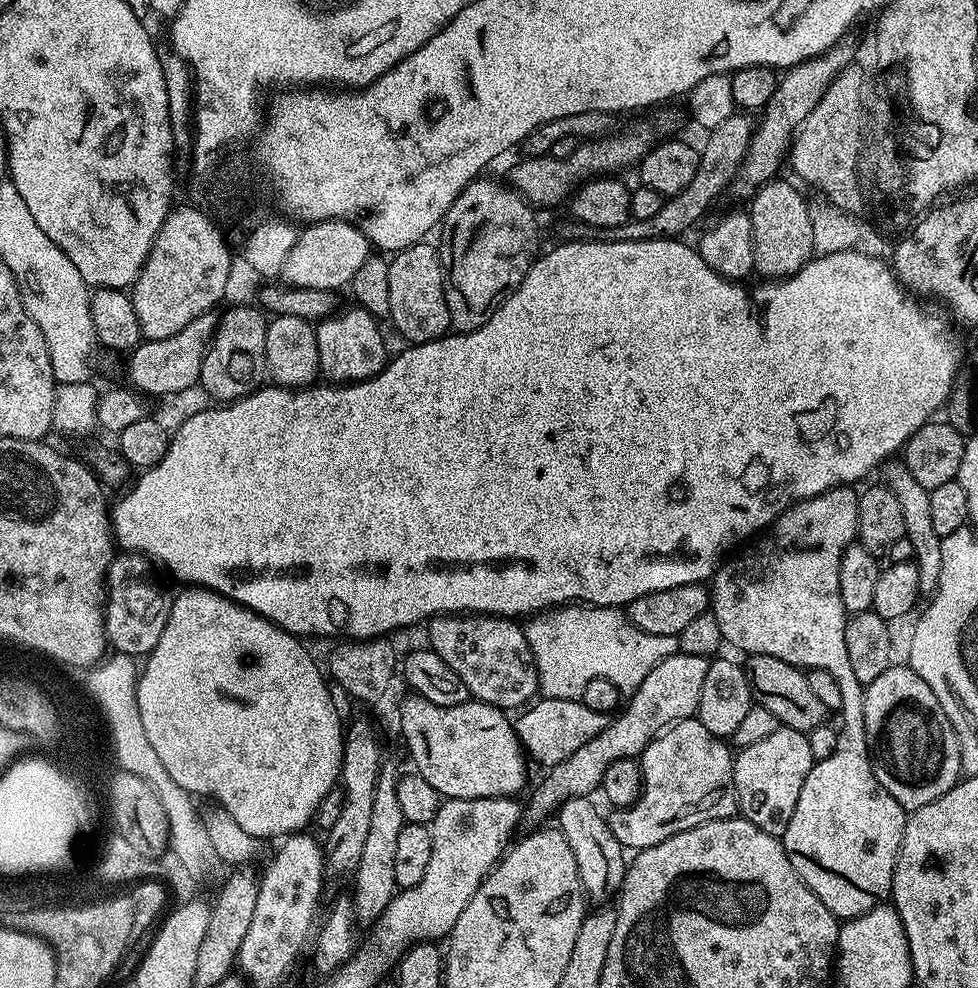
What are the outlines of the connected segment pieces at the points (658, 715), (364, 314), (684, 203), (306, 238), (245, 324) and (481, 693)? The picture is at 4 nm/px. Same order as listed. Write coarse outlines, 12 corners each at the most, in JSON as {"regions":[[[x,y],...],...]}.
{"regions":[[[709,657],[658,662],[602,734],[551,765],[537,810],[600,788],[639,757],[695,717]],[[351,307],[315,325],[320,372],[370,380],[390,356],[376,317]],[[734,112],[707,133],[690,186],[610,240],[680,238],[731,182],[756,122]],[[348,218],[318,220],[297,235],[284,284],[351,285],[370,241]],[[236,304],[219,313],[199,387],[238,400],[266,376],[269,317]],[[515,619],[427,621],[473,700],[520,710],[540,672]]]}

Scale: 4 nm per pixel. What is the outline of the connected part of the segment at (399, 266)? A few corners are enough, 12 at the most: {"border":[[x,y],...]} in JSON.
{"border":[[421,242],[391,257],[390,324],[412,344],[452,328],[446,268]]}

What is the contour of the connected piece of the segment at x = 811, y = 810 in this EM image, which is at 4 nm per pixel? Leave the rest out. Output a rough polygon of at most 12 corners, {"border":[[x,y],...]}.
{"border":[[855,487],[793,505],[710,581],[724,642],[830,674],[836,749],[782,837],[840,922],[891,897],[838,574]]}

